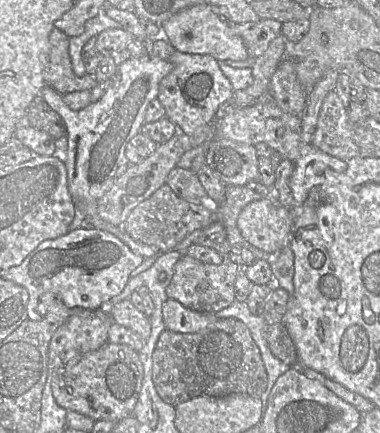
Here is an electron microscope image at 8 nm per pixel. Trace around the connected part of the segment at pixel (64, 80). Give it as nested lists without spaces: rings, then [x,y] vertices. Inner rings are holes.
[[[57,28],[51,31],[48,63],[44,69],[46,85],[61,95],[75,91],[91,91],[99,84],[95,75],[88,73],[83,77],[75,75],[69,54],[69,40],[70,37]]]

